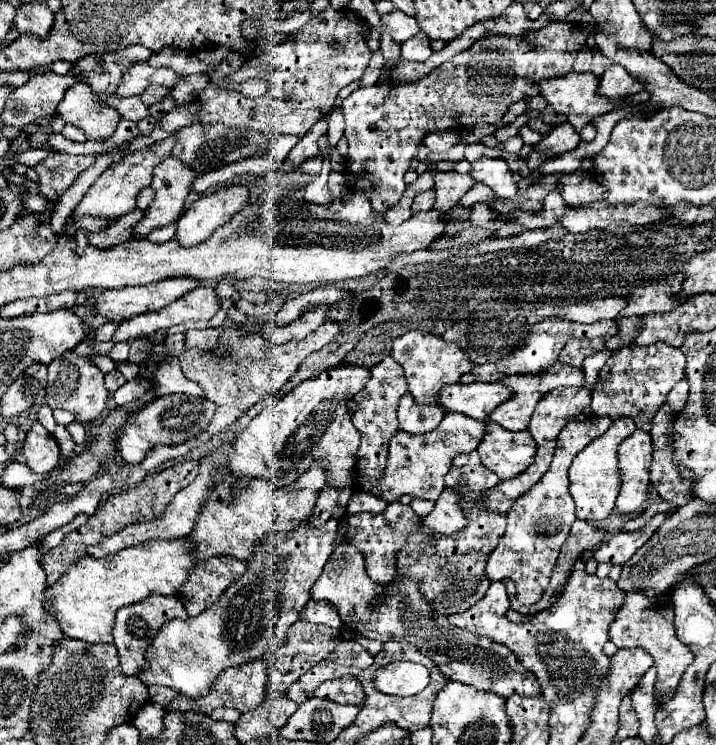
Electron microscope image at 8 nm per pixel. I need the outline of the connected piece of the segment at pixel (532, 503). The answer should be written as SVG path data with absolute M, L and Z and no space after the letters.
M591 416L583 422L571 422L563 432L557 436L557 448L553 454L553 462L545 476L531 488L527 494L519 496L515 506L507 512L507 530L501 536L499 546L489 555L486 566L487 578L492 582L502 581L505 578L515 582L515 594L521 604L535 604L545 588L549 586L551 572L555 560L559 556L559 548L565 542L571 524L577 520L575 516L575 502L569 494L569 478L567 470L573 458L597 436L601 436L613 420L609 416Z

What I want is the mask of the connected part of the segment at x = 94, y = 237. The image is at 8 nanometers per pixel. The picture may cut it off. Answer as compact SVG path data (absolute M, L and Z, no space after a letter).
M133 210L127 216L117 218L107 230L103 232L89 232L87 240L91 246L95 248L113 248L115 244L125 244L127 240L131 240L133 232L131 228L143 218L143 210Z

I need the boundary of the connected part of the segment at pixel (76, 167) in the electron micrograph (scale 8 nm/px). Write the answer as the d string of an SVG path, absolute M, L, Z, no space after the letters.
M53 154L35 166L39 172L39 192L45 200L59 200L59 196L75 182L75 178L93 164L97 156L71 156L71 154Z

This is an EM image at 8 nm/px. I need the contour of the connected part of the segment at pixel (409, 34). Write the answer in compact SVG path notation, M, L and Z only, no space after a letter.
M399 10L381 16L381 24L391 32L395 42L405 42L405 40L417 36L417 32L419 32L419 26L415 24L415 18L407 16Z

